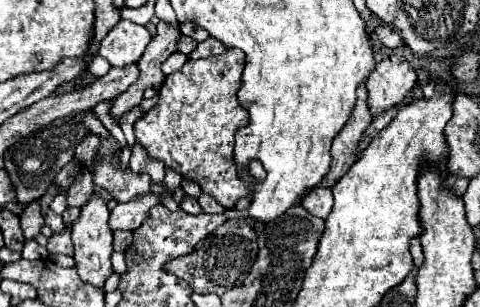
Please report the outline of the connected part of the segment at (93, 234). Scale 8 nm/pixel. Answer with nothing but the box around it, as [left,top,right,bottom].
[72,196,112,288]

